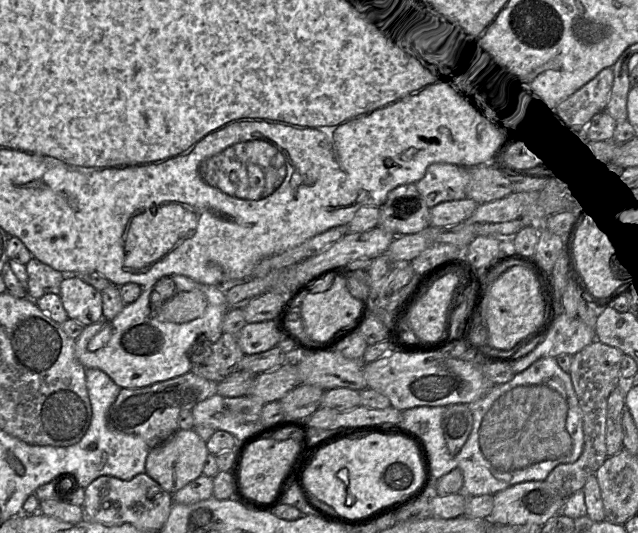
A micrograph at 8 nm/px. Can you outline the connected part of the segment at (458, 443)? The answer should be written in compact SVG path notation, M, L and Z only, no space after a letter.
M455 403L443 406L441 428L446 446L452 455L456 455L470 435L473 417L468 404Z

